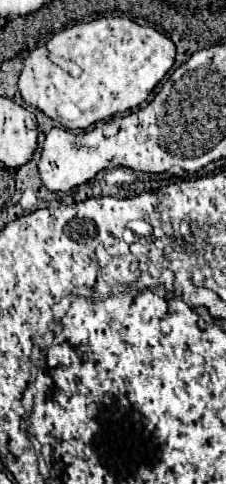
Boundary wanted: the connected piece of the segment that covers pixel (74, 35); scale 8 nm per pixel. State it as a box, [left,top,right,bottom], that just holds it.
[19,17,175,129]

